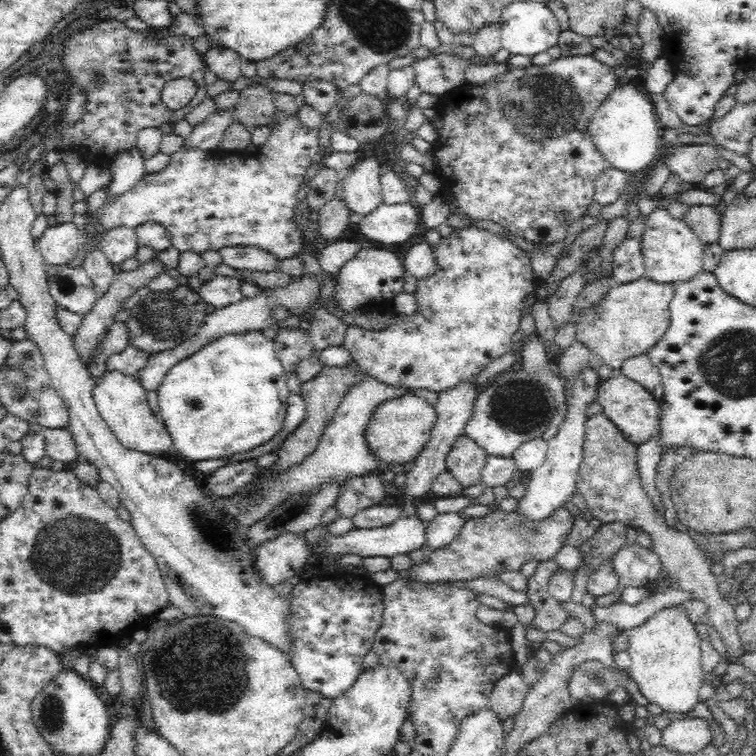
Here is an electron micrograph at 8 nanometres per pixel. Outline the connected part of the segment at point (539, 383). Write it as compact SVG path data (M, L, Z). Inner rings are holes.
M528 367L506 369L489 379L487 384L479 388L474 412L463 428L463 434L473 440L487 456L511 458L513 452L526 441L542 438L546 434L553 417L557 412L556 398L550 393L548 381L544 381L538 373L530 371Z

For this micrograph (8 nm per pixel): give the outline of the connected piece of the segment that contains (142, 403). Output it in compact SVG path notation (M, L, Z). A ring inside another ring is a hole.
M121 372L105 373L102 377L96 378L94 386L94 400L102 417L106 419L115 437L130 451L142 452L144 454L164 458L171 454L174 448L172 433L166 427L166 423L154 414L146 399L147 390L144 389L142 381L132 378Z

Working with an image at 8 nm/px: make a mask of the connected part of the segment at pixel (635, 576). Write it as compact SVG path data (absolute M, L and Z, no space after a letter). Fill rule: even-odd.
M627 545L621 552L618 552L612 566L618 579L616 588L610 594L595 598L593 606L588 610L612 606L619 600L622 590L627 586L648 586L662 568L656 553L638 545Z

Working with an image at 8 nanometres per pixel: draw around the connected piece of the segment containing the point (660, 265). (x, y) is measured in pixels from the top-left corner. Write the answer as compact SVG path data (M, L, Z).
M665 207L654 210L646 222L646 230L641 237L644 253L645 277L658 284L677 285L692 280L704 271L705 245L696 236L694 229L686 221L674 218Z

